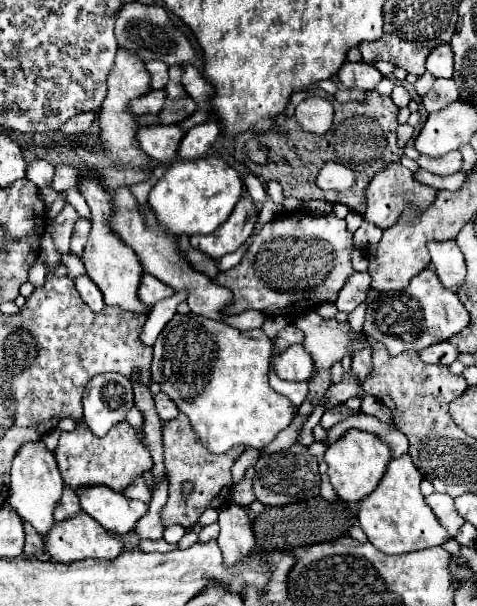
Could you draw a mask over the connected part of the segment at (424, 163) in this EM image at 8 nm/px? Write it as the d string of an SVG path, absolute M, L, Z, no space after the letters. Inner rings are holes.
M449 151L443 157L429 157L429 155L421 155L417 161L423 169L435 173L435 175L451 175L461 171L461 151Z

